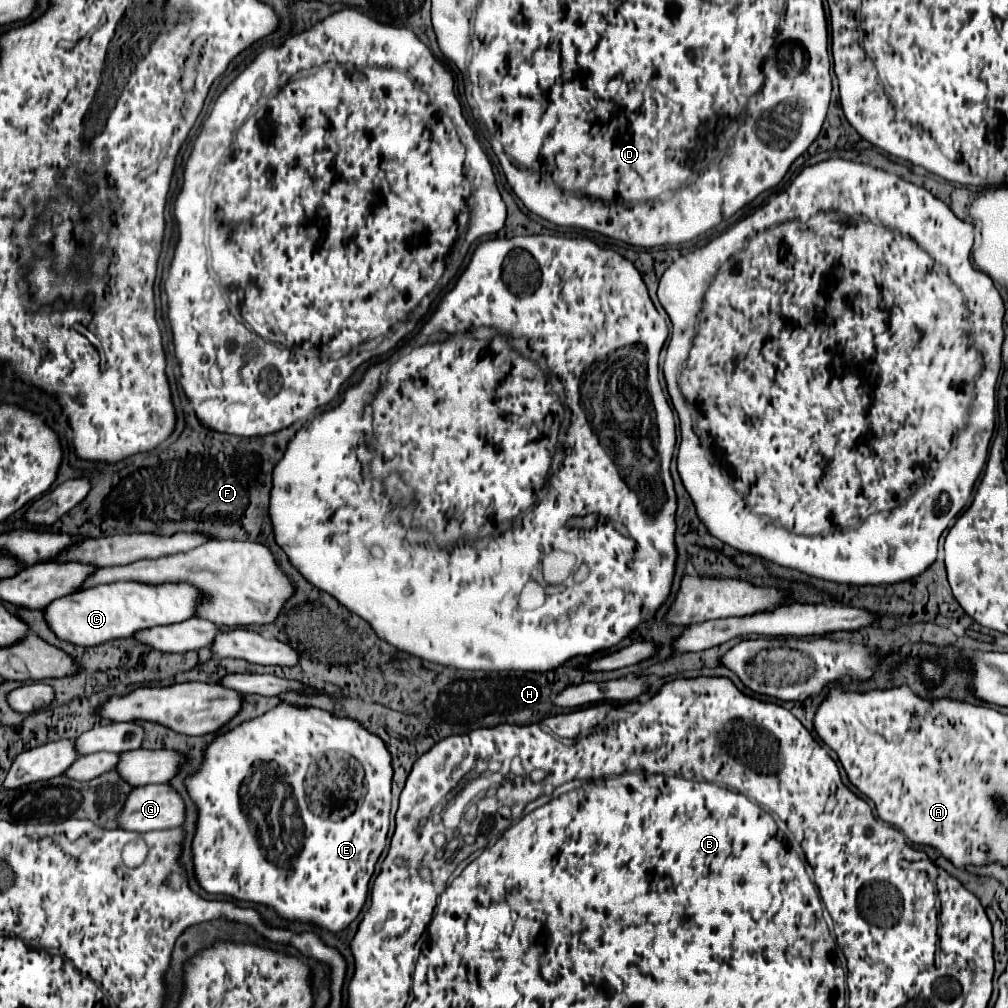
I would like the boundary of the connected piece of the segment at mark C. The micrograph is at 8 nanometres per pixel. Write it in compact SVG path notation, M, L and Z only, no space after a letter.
M114 582L86 590L78 590L70 596L62 596L44 608L44 620L48 628L64 642L76 646L98 646L114 638L128 638L136 630L144 630L158 624L174 624L194 616L194 604L198 604L200 592L188 584L162 584L148 586L136 582Z

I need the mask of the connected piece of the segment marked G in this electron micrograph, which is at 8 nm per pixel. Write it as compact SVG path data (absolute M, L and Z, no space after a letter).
M148 784L132 788L120 814L118 828L128 832L168 830L184 820L184 802L168 784Z

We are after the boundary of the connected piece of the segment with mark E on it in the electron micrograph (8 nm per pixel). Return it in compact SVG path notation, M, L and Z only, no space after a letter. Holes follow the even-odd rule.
M280 702L266 714L254 720L246 720L224 734L218 734L210 744L204 746L202 764L196 770L196 774L184 780L198 812L196 830L192 838L194 878L208 894L222 894L240 902L262 904L274 910L282 920L310 924L328 932L340 932L364 908L368 898L368 882L386 846L386 836L390 826L392 774L394 768L392 768L390 752L386 744L382 744L380 736L366 732L366 728L358 724L358 720L350 720L348 716L332 716L332 712L314 706L298 708L296 704ZM272 768L280 768L284 772L284 782L292 788L292 804L288 804L290 788L282 782L282 772L274 772ZM280 796L284 796L284 802L290 806L288 810L296 812L296 820L292 816L288 818L282 814L282 822L278 826L278 838L276 838L278 854L274 854L272 852L274 848L268 850L262 848L264 846L262 836L258 836L258 824L260 824L258 812L262 814L262 810L276 806L276 800Z

